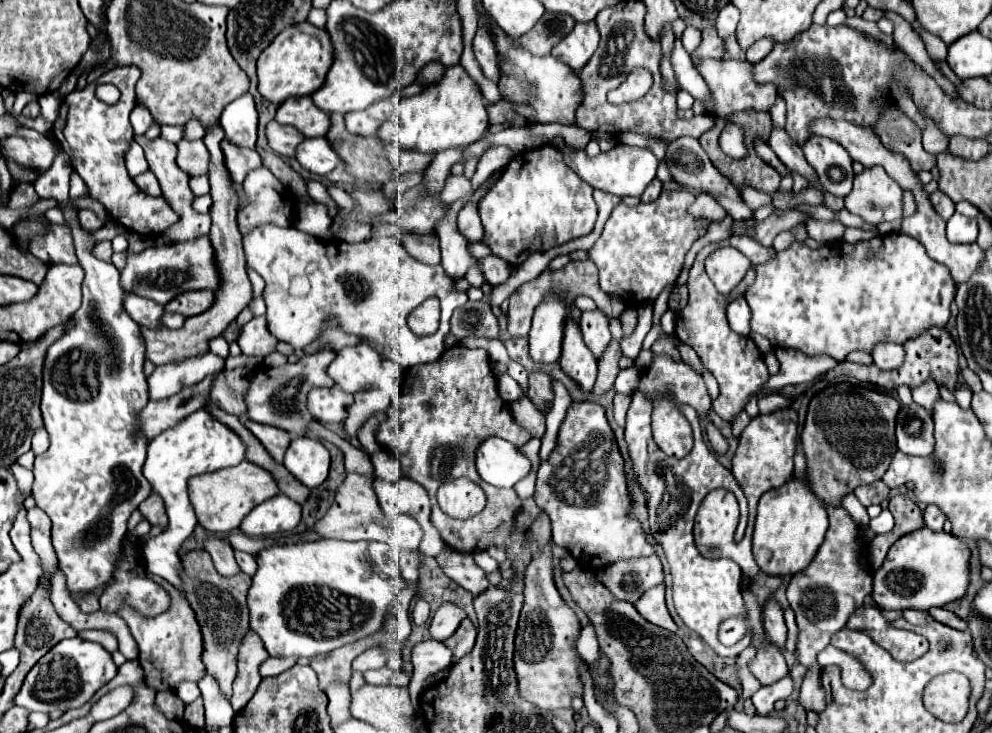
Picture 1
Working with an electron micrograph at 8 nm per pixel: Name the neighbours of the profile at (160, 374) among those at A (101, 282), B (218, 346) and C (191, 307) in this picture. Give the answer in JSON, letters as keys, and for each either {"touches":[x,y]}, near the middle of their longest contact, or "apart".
{"A":{"touches":[148,388]},"B":{"touches":[217,355]},"C":"apart"}

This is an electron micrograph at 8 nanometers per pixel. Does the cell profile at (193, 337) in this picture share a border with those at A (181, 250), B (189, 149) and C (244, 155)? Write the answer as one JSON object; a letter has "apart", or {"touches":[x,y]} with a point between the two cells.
{"A":{"touches":[216,262]},"B":{"touches":[208,155]},"C":{"touches":[225,164]}}

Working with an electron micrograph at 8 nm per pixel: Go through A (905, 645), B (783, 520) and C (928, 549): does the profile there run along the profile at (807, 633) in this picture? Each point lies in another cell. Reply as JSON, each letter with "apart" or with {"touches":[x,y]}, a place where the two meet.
{"A":{"touches":[852,613]},"B":{"touches":[819,546]},"C":{"touches":[871,582]}}

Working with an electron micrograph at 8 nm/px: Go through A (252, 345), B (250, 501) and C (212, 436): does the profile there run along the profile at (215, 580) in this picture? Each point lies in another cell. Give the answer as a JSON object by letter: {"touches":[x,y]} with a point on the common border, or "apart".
{"A":"apart","B":"apart","C":{"touches":[183,574]}}

